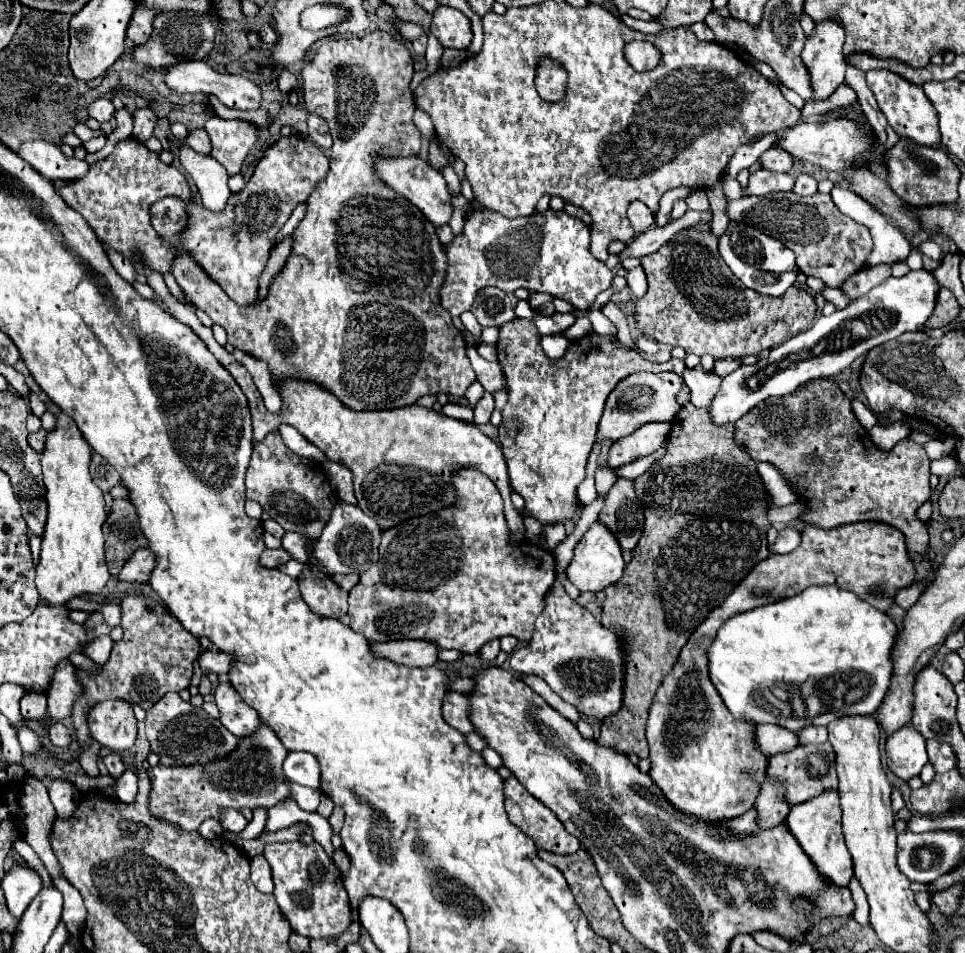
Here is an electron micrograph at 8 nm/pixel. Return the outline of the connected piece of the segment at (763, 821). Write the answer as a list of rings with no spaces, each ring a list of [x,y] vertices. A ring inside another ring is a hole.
[[[766,782],[760,786],[760,794],[756,798],[754,808],[756,808],[756,824],[760,830],[780,826],[790,810],[788,802],[784,802],[784,788],[780,788],[780,784],[766,786]]]

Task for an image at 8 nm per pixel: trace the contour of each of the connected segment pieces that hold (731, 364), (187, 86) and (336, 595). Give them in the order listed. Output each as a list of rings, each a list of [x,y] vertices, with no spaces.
[[[724,358],[724,360],[716,360],[716,362],[714,362],[712,372],[714,372],[714,374],[718,374],[720,378],[724,378],[724,376],[726,376],[726,372],[732,372],[732,370],[734,370],[738,364],[740,364],[740,360],[736,360],[736,358]]]
[[[206,62],[174,64],[172,68],[166,70],[164,82],[176,94],[184,94],[184,92],[202,92],[208,96],[214,94],[222,104],[226,104],[228,108],[236,108],[236,110],[256,110],[256,108],[260,108],[260,102],[262,102],[258,84],[254,84],[252,80],[248,80],[240,74],[220,74],[220,72],[212,70]]]
[[[312,564],[304,566],[304,572],[298,578],[300,592],[308,608],[324,618],[342,618],[348,612],[348,592],[338,584],[330,584]]]

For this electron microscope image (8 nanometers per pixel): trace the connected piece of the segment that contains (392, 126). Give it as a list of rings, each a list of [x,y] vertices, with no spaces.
[[[380,30],[376,32],[370,32],[362,38],[342,38],[342,40],[328,40],[320,46],[320,50],[316,52],[314,60],[308,60],[304,62],[304,70],[302,70],[302,76],[304,76],[304,102],[306,102],[306,108],[312,112],[312,114],[318,114],[322,116],[328,126],[330,126],[330,134],[334,138],[334,144],[328,152],[330,156],[330,168],[328,168],[328,174],[324,180],[320,180],[312,194],[308,196],[306,200],[306,216],[304,220],[296,226],[296,230],[292,232],[292,252],[286,260],[286,264],[282,266],[282,270],[274,276],[272,284],[270,284],[270,290],[268,290],[268,296],[246,308],[246,306],[238,306],[234,300],[228,298],[228,295],[200,268],[200,264],[192,258],[190,252],[182,250],[180,246],[180,234],[188,222],[188,212],[186,212],[186,204],[176,198],[176,196],[168,196],[168,198],[162,198],[158,202],[154,202],[150,206],[150,222],[152,222],[152,228],[158,232],[158,236],[172,248],[176,248],[176,256],[174,256],[174,262],[172,262],[172,268],[170,268],[170,274],[176,278],[176,282],[180,284],[180,288],[184,290],[184,294],[188,296],[188,300],[192,300],[192,304],[200,310],[204,310],[216,324],[220,324],[226,332],[228,332],[228,342],[234,346],[234,348],[240,348],[240,350],[246,350],[250,352],[252,356],[258,356],[262,360],[268,362],[270,370],[272,370],[272,376],[274,380],[280,380],[280,378],[302,378],[302,380],[312,380],[312,382],[320,382],[324,388],[328,388],[332,394],[336,394],[348,408],[352,410],[386,410],[386,408],[400,408],[400,406],[410,406],[414,404],[418,398],[426,396],[426,394],[438,394],[438,392],[444,392],[444,394],[450,394],[450,396],[464,396],[464,392],[468,390],[470,384],[474,384],[476,380],[476,374],[470,366],[470,360],[468,360],[468,354],[466,354],[466,340],[462,336],[462,332],[452,324],[452,316],[448,316],[448,312],[444,312],[442,304],[440,304],[440,288],[446,280],[446,268],[448,268],[448,260],[446,260],[446,252],[436,236],[436,228],[426,220],[426,216],[416,208],[412,206],[404,196],[400,196],[398,192],[390,190],[384,182],[380,182],[380,178],[376,176],[374,172],[374,162],[378,158],[404,158],[404,156],[418,156],[418,152],[421,149],[422,137],[420,132],[416,130],[414,122],[412,122],[412,114],[414,114],[414,94],[410,90],[410,82],[412,82],[412,76],[414,76],[414,68],[412,68],[412,56],[410,56],[410,50],[394,40],[390,34],[384,34]]]

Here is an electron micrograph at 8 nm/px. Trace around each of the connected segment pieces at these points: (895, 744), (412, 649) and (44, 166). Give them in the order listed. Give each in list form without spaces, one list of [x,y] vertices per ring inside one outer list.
[[[904,726],[886,740],[886,760],[888,768],[904,782],[912,776],[918,776],[924,764],[928,762],[926,756],[926,740],[916,732],[914,726]]]
[[[392,640],[392,642],[370,642],[370,652],[376,658],[392,660],[404,666],[434,666],[438,662],[438,650],[434,644],[424,640]]]
[[[42,139],[24,142],[18,150],[18,154],[30,164],[38,174],[42,174],[46,180],[54,182],[74,182],[80,180],[90,165],[85,160],[67,157],[56,148],[54,144]]]

